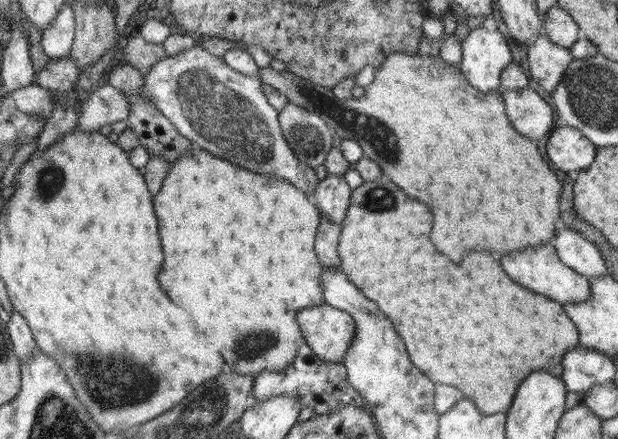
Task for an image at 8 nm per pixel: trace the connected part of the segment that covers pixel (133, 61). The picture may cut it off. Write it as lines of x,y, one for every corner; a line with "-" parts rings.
133,34
129,36
122,57
127,61
127,65
135,67
141,74
146,75
153,64
167,57
167,53
164,53
163,44
153,44
139,34

